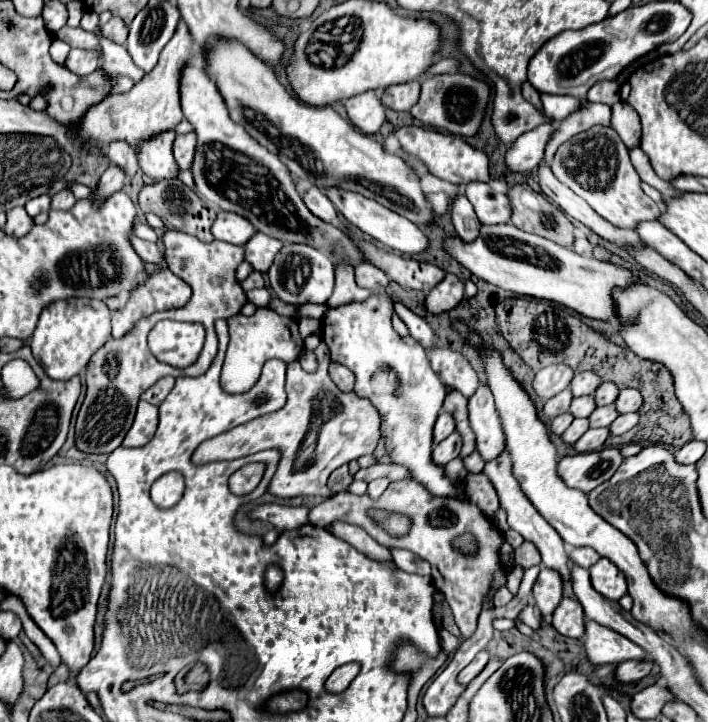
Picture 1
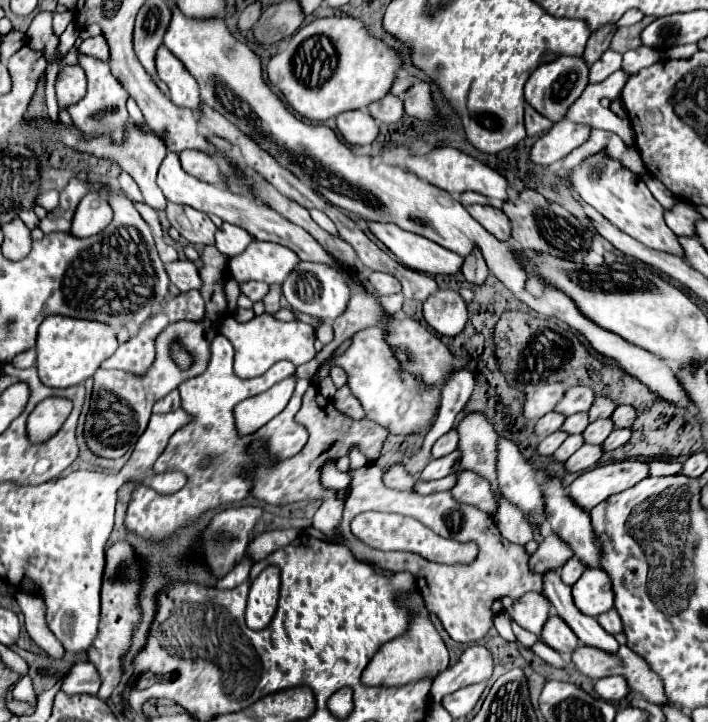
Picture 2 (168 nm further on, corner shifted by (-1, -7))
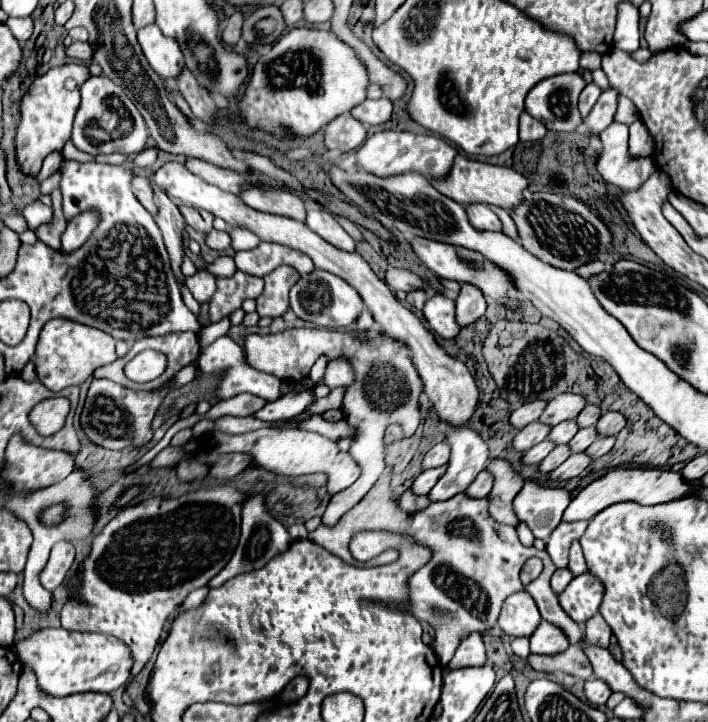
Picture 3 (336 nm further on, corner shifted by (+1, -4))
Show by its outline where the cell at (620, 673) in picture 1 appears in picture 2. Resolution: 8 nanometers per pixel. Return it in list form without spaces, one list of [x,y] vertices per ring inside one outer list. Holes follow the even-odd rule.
[[[608,676],[596,682],[596,692],[604,700],[620,700],[628,694],[628,682],[622,676]]]

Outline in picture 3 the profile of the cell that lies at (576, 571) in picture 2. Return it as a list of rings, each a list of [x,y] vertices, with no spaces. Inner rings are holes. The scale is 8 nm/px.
[[[556,569],[554,575],[552,575],[552,579],[550,579],[550,585],[552,585],[554,593],[560,595],[560,593],[568,587],[568,583],[570,583],[572,579],[574,579],[574,577],[572,577],[572,573],[570,573],[568,569]]]

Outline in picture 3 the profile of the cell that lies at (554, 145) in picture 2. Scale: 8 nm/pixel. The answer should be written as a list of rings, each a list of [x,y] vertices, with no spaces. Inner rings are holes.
[[[608,87],[600,95],[592,113],[584,119],[588,135],[590,133],[602,133],[614,121],[614,115],[616,115],[616,109],[618,109],[618,97],[620,97],[620,91],[616,87]]]

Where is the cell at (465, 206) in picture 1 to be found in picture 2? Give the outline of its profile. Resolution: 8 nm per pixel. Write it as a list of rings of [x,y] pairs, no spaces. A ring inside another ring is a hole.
[[[474,246],[474,250],[468,256],[464,256],[462,274],[470,284],[484,284],[488,276],[488,268],[486,262],[482,260],[482,254],[478,252],[478,246]]]

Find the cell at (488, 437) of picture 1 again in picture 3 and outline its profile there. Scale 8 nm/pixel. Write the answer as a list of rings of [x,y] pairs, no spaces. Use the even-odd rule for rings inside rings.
[[[524,481],[522,491],[514,499],[514,511],[536,539],[548,539],[556,525],[560,525],[568,501],[572,501],[572,495],[566,489],[540,487],[534,481]]]

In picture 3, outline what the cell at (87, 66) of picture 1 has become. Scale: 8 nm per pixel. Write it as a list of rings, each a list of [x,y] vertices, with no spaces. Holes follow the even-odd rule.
[[[70,63],[62,67],[54,67],[42,77],[34,79],[28,93],[20,101],[20,123],[16,127],[14,135],[14,147],[16,147],[16,163],[20,171],[28,177],[36,177],[42,169],[42,161],[52,151],[62,151],[66,141],[72,133],[72,123],[76,109],[80,105],[80,91],[66,91],[64,81],[72,77],[78,85],[82,85],[90,77],[90,69],[82,63]]]

